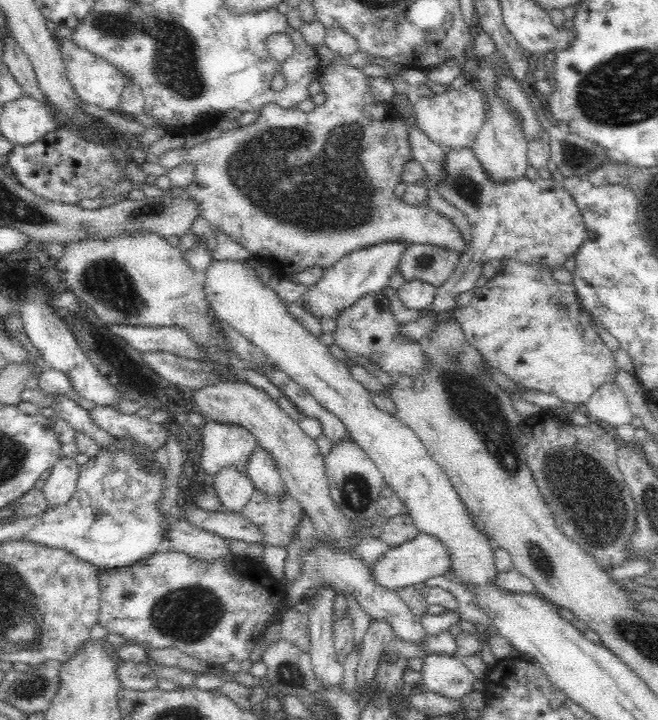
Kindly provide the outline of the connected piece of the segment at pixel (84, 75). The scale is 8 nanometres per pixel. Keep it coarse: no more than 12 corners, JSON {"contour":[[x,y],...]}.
{"contour":[[59,41],[78,99],[118,111],[126,82],[110,62]]}

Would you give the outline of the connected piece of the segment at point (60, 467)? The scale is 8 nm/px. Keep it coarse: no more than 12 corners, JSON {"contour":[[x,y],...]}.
{"contour":[[59,458],[43,485],[49,506],[73,498],[80,467]]}

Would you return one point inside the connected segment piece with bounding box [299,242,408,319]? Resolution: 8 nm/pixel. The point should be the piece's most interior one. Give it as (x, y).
(368, 270)

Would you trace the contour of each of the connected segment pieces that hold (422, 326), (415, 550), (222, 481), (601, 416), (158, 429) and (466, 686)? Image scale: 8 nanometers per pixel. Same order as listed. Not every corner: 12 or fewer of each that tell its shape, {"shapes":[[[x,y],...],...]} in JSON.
{"shapes":[[[448,148],[436,191],[471,246],[400,335],[422,342],[488,260],[551,269],[592,235],[563,183],[495,182]],[[430,534],[389,547],[371,565],[377,586],[443,576],[450,551]],[[235,466],[213,479],[221,506],[240,511],[256,491]],[[616,382],[604,383],[582,409],[591,423],[620,426],[633,417]],[[111,406],[89,416],[112,436],[152,452],[172,435],[161,424]],[[428,654],[425,690],[458,700],[478,678],[454,655]]]}

